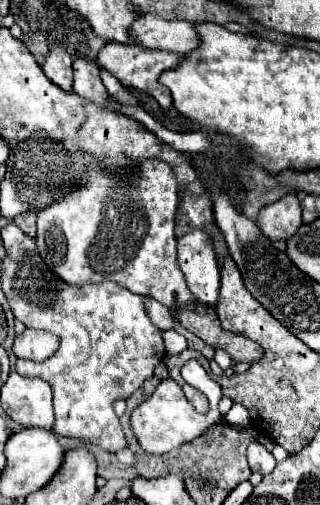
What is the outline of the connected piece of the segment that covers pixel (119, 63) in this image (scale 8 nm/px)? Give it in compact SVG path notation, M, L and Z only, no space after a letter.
M107 42L95 60L101 68L105 68L107 72L111 72L123 86L127 88L135 88L139 92L149 94L151 98L155 98L159 102L161 108L171 108L171 94L165 86L159 84L159 74L167 68L173 68L181 62L181 54L173 54L173 52L163 52L163 50L145 50L139 48L135 44L121 44L121 42Z

